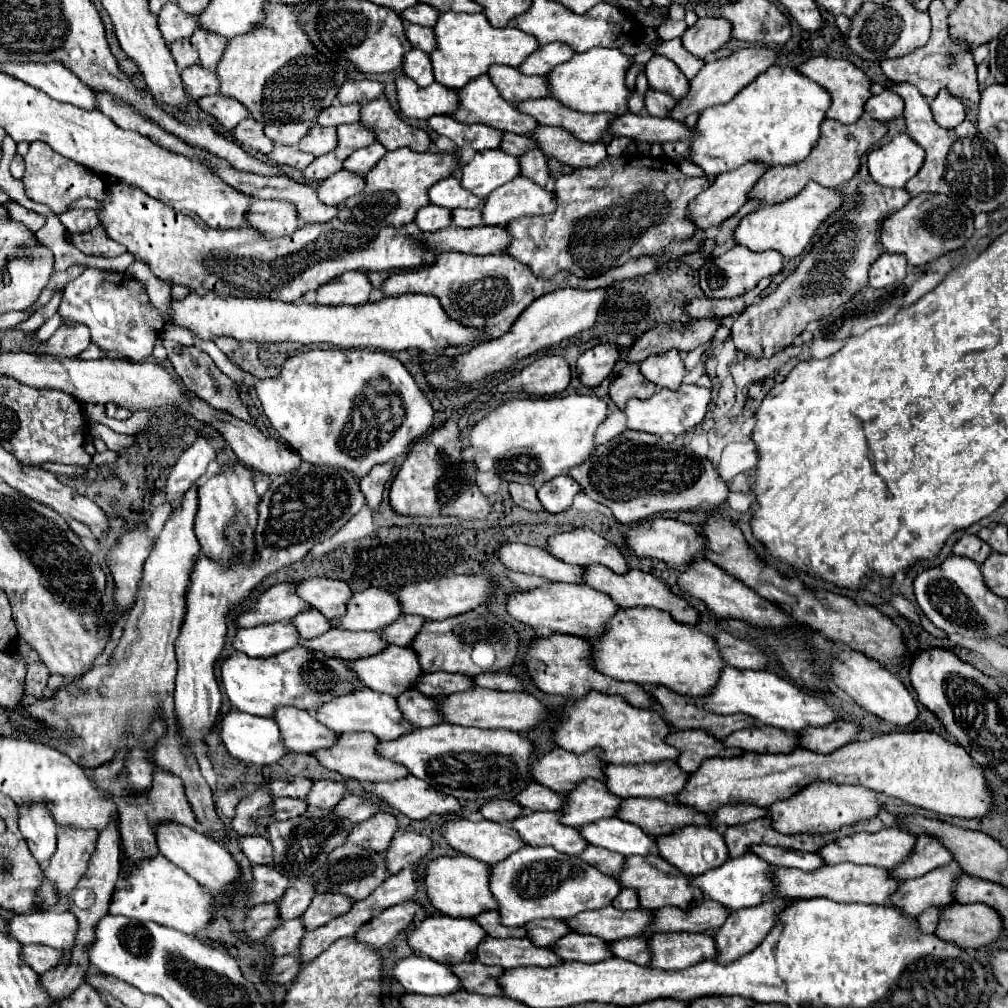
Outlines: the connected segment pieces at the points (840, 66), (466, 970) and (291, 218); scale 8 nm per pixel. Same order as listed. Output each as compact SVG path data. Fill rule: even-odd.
M817 56L817 58L811 58L811 60L803 62L801 66L797 66L797 72L811 78L813 82L817 82L819 86L823 86L829 92L831 106L827 110L827 118L833 118L833 120L843 122L843 124L853 124L853 122L857 122L861 118L863 106L865 106L867 98L871 96L871 92L869 92L871 82L867 80L867 76L857 66L853 66L847 60L835 60L835 58Z
M461 962L457 966L451 966L451 972L455 972L455 976L459 976L461 988L467 992L485 994L485 996L501 996L497 978L501 976L503 968L487 966L481 962Z
M253 200L245 216L249 226L269 240L297 230L297 210L283 200Z

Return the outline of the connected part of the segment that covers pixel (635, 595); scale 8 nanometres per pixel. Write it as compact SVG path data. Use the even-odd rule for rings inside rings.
M589 564L585 566L585 580L581 580L583 584L591 586L597 592L607 594L611 600L615 600L615 604L619 608L633 608L633 606L649 606L649 608L657 608L663 612L669 612L673 620L679 620L681 624L689 624L695 626L699 622L699 614L695 608L689 606L687 600L675 596L659 578L645 574L641 570L629 570L627 574L615 574L609 568L601 566L601 564Z

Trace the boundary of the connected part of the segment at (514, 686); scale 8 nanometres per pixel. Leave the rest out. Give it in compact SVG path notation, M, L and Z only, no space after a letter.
M487 672L487 674L477 674L473 676L475 686L479 688L487 688L487 690L501 690L501 692L519 692L523 690L521 682L505 672Z

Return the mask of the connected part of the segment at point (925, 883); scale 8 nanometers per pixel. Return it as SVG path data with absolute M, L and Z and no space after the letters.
M951 862L945 868L937 868L921 878L901 882L901 888L889 896L889 906L901 910L909 918L917 918L931 906L947 906L953 902L953 878L957 878L961 872L963 870L957 866L957 862Z

